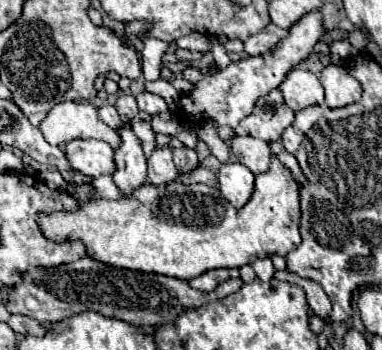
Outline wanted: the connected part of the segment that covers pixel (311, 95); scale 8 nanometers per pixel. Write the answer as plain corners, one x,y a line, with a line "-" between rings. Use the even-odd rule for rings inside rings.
292,69
280,85
280,91
294,113
310,105
324,105
324,87
320,79
306,69

